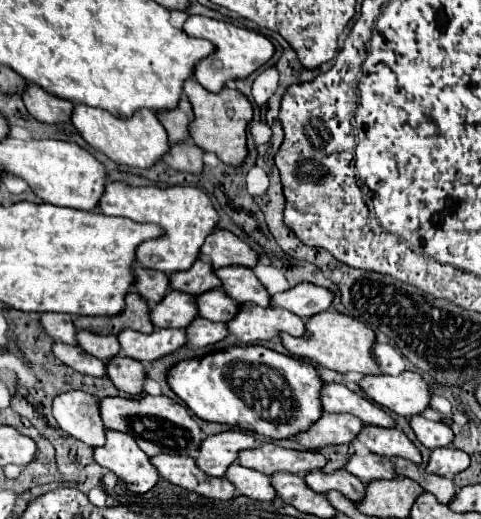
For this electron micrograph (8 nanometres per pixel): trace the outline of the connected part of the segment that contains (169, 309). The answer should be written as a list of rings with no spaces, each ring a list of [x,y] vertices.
[[[167,291],[165,297],[151,307],[149,317],[153,327],[187,327],[189,319],[197,315],[197,307],[193,307],[193,297],[181,291]]]

